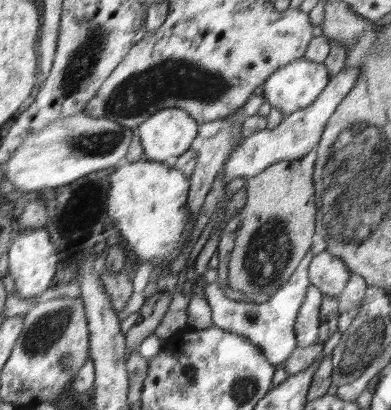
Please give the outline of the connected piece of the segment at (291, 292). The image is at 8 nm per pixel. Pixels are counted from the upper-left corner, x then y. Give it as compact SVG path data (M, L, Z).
M313 252L305 255L299 266L296 268L295 274L283 284L279 290L265 303L246 303L243 301L235 301L227 298L223 290L214 281L204 286L206 299L212 308L212 320L225 326L225 330L244 336L248 341L252 341L254 345L261 348L261 352L272 361L273 364L281 366L283 362L289 358L289 355L295 350L296 340L293 326L299 308L305 300L305 293L309 288L310 280L308 270L310 262L314 257Z

